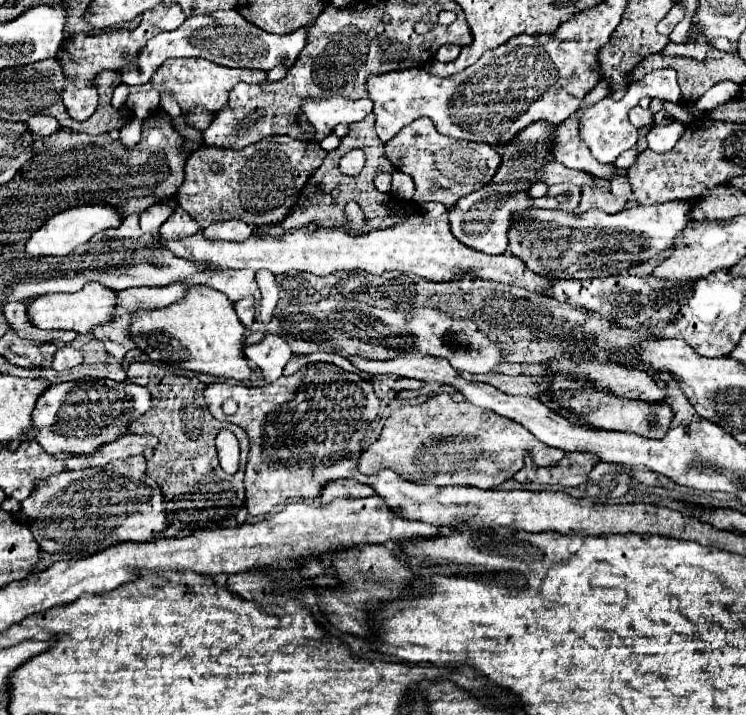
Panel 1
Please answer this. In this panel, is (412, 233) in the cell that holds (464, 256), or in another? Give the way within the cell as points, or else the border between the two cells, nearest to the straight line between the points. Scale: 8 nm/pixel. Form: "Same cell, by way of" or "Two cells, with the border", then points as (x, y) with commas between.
Same cell, by way of (425, 246)

